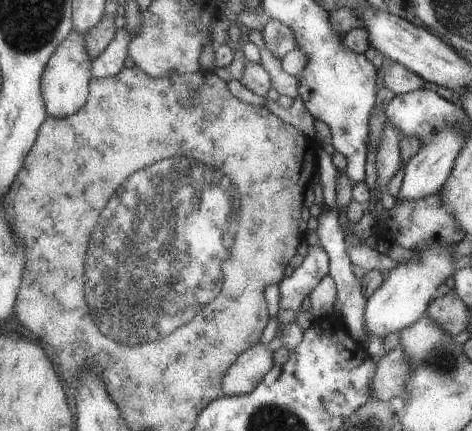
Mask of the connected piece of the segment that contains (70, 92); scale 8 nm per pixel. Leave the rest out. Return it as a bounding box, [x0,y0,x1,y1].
[40,30,92,118]

